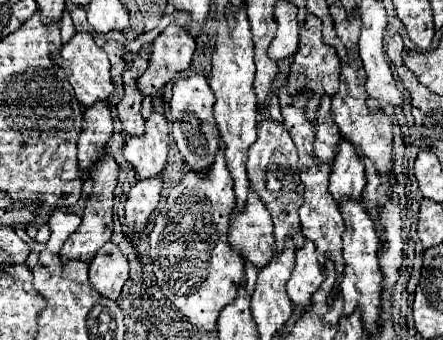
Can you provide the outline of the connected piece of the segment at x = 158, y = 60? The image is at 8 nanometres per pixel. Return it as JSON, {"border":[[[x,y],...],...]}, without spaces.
{"border":[[[170,24],[152,42],[152,54],[146,72],[138,78],[138,88],[150,98],[156,96],[174,74],[190,66],[196,42],[182,26]]]}

